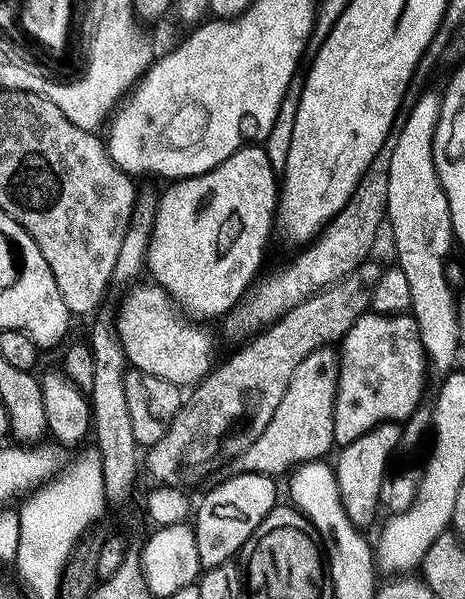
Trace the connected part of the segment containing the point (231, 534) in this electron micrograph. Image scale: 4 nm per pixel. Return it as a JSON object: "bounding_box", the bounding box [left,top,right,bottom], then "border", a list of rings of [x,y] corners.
{"bounding_box":[191,471,279,570],"border":[[[237,471],[234,477],[206,491],[201,506],[198,509],[196,506],[195,520],[191,525],[202,570],[230,564],[240,554],[244,544],[252,539],[259,523],[263,523],[263,519],[267,519],[270,511],[279,504],[276,483],[267,474]]]}

